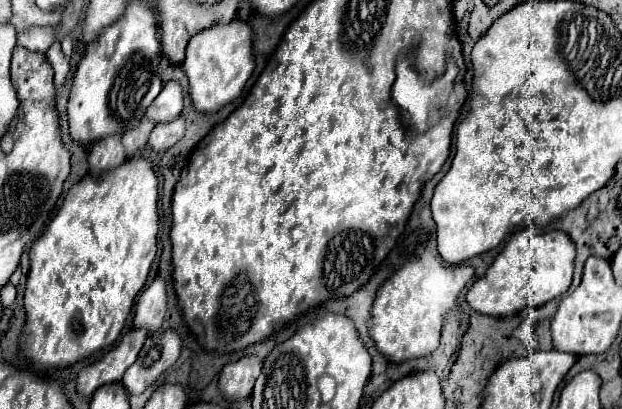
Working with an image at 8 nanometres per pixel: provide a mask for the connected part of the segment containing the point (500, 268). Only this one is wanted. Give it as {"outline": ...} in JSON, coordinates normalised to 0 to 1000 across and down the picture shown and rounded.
{"outline":[[[857,550],[834,560],[822,575],[783,667],[757,697],[751,711],[751,741],[757,756],[789,775],[815,775],[844,751],[876,746],[912,716],[921,682],[921,633],[924,599],[905,565],[867,570]]]}

